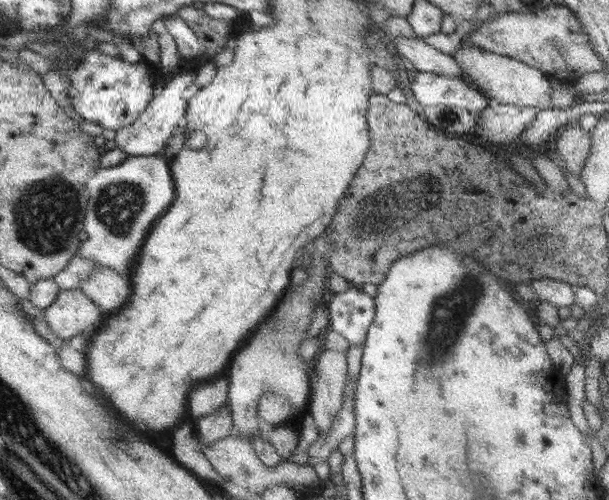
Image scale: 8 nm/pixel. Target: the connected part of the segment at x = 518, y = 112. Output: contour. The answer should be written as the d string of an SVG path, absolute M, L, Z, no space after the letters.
M489 104L476 118L481 140L490 145L510 145L519 140L541 110L519 105Z

